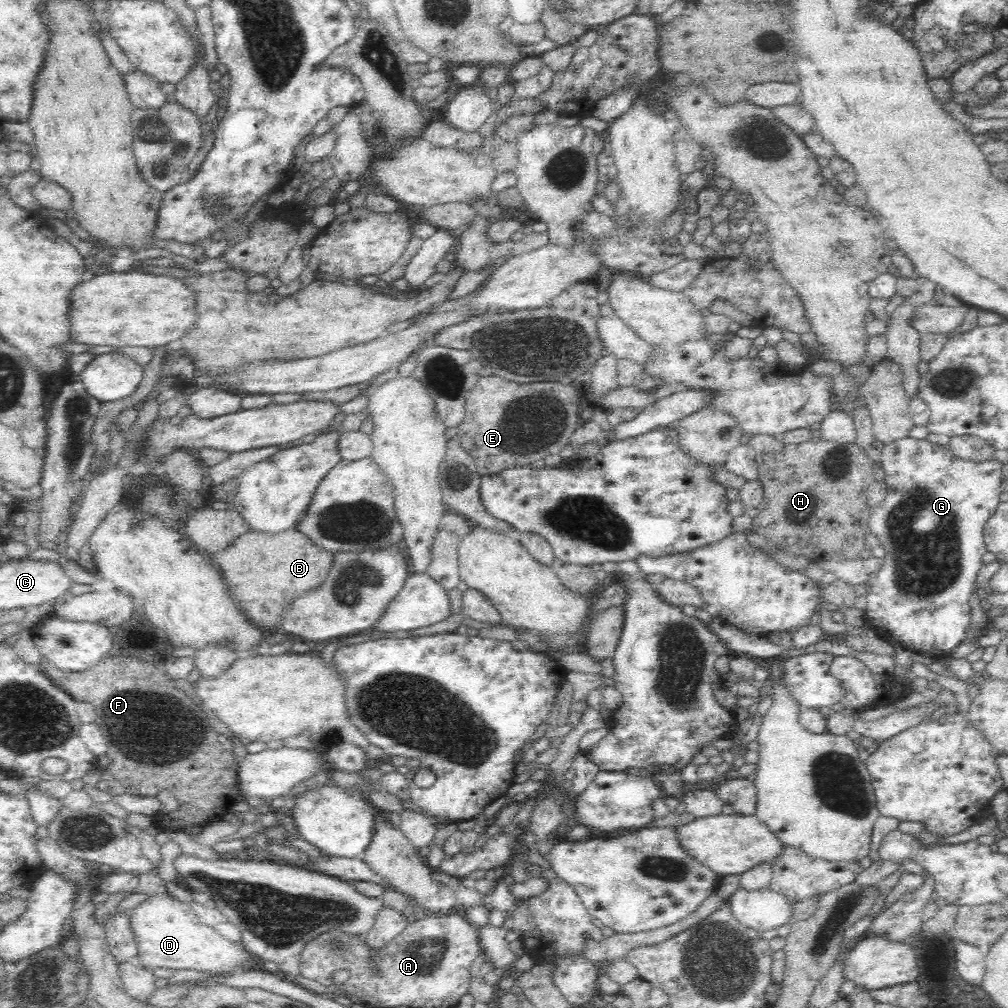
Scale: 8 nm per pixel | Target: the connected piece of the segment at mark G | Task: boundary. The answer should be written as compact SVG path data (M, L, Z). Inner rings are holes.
M900 438L896 442L888 442L880 447L880 462L884 473L886 473L886 489L887 496L885 500L874 504L870 508L868 529L870 534L878 538L879 546L884 548L885 554L881 559L880 568L868 575L865 582L866 607L864 610L865 622L870 626L879 626L882 632L886 634L886 638L890 643L898 644L906 650L916 652L918 654L927 654L935 658L945 657L952 648L956 648L962 642L964 634L970 624L970 602L974 590L974 581L980 566L983 564L983 556L986 554L984 532L988 520L994 516L997 506L1001 503L1000 496L1002 492L1003 474L1001 472L1002 463L996 460L988 460L986 462L973 462L963 460L954 456L951 449L944 442L937 444L930 443L926 439L918 440L915 438Z

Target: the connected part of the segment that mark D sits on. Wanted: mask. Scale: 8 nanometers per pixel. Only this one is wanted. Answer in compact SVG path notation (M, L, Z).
M165 893L152 895L131 914L132 931L136 935L136 963L146 969L162 967L172 971L194 970L208 978L228 976L236 970L252 970L252 958L242 944L223 938L214 928L196 918L195 909L177 897Z

